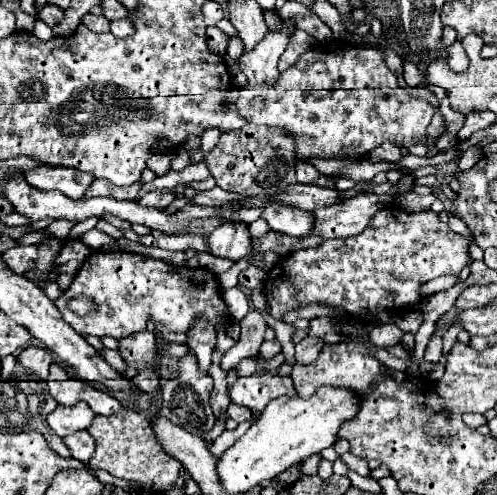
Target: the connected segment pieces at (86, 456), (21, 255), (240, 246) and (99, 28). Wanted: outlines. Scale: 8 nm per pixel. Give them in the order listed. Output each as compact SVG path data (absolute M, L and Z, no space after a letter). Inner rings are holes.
M79 430L71 436L65 436L63 438L63 444L69 448L71 452L71 458L83 462L83 464L89 464L93 452L95 452L95 442L91 440L91 434L87 430Z
M17 246L11 248L3 254L3 260L7 260L7 264L11 264L11 268L15 268L15 272L27 272L27 268L31 268L31 264L35 264L35 256L37 256L37 246Z
M221 224L207 238L209 254L227 260L241 260L249 252L249 228L247 224Z
M85 14L85 16L81 18L81 24L87 26L91 32L97 32L97 34L101 34L101 32L109 32L109 20L107 20L105 16Z

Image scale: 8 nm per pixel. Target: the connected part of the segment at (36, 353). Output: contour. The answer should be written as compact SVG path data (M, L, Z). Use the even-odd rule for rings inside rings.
M27 346L19 354L17 360L19 360L21 366L29 368L33 374L37 374L41 380L45 380L47 374L49 374L49 366L53 362L53 356L45 348L41 348L41 346Z

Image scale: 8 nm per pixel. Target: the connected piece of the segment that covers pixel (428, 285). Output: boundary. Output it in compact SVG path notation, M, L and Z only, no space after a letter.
M445 275L438 278L435 278L433 280L430 280L426 282L422 288L421 292L429 296L431 294L447 290L451 287L453 287L458 282L459 275Z

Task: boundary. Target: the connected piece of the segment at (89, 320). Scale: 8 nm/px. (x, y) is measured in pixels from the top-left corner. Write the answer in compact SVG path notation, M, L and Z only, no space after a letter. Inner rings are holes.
M93 252L77 272L73 284L57 298L57 308L79 334L91 336L113 336L123 338L145 330L147 318L163 322L173 332L189 332L193 318L205 316L213 324L225 312L225 302L219 292L215 274L205 268L175 268L163 260L141 258L131 252ZM77 296L87 296L95 302L93 314L77 316L69 308L69 300Z

